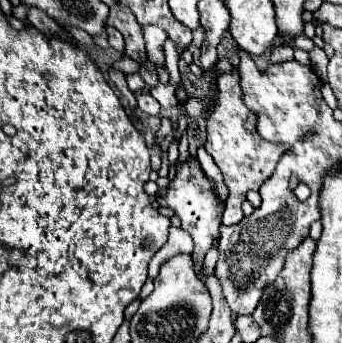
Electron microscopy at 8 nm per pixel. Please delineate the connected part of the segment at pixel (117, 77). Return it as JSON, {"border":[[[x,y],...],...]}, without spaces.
{"border":[[[110,69],[110,81],[120,89],[120,93],[126,97],[126,99],[129,101],[130,106],[132,107],[133,111],[135,109],[135,106],[137,106],[137,101],[130,89],[128,88],[127,82],[126,82],[126,75],[122,73],[122,71],[116,71],[116,69]]]}

